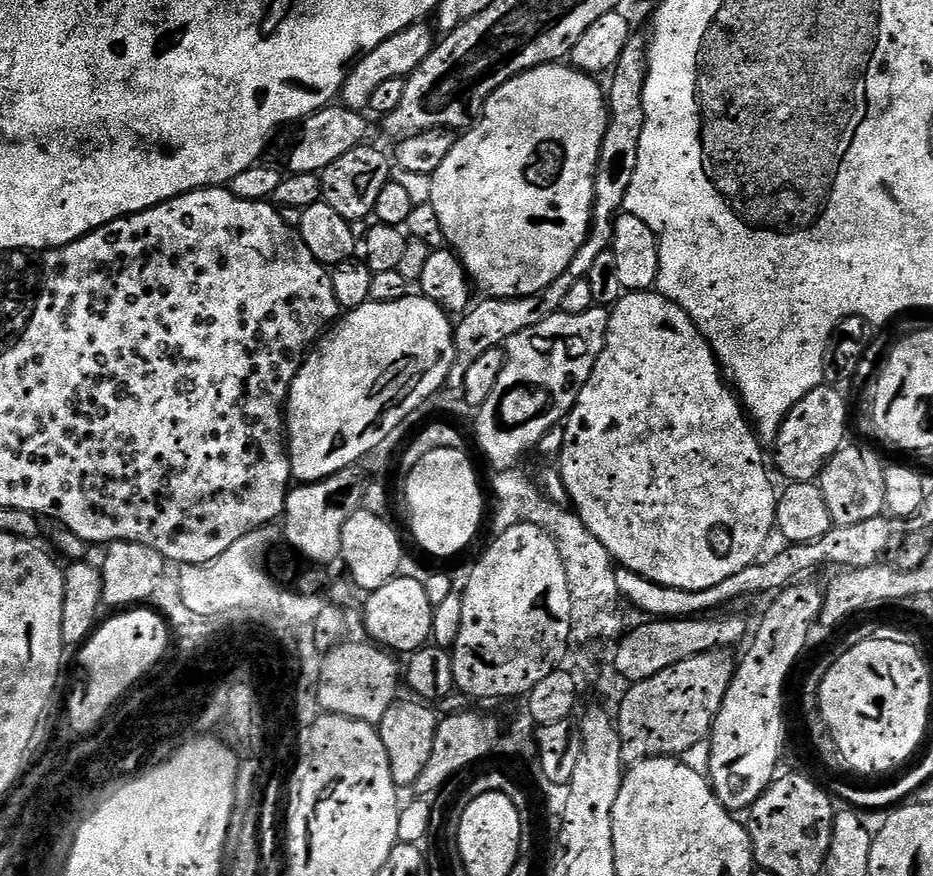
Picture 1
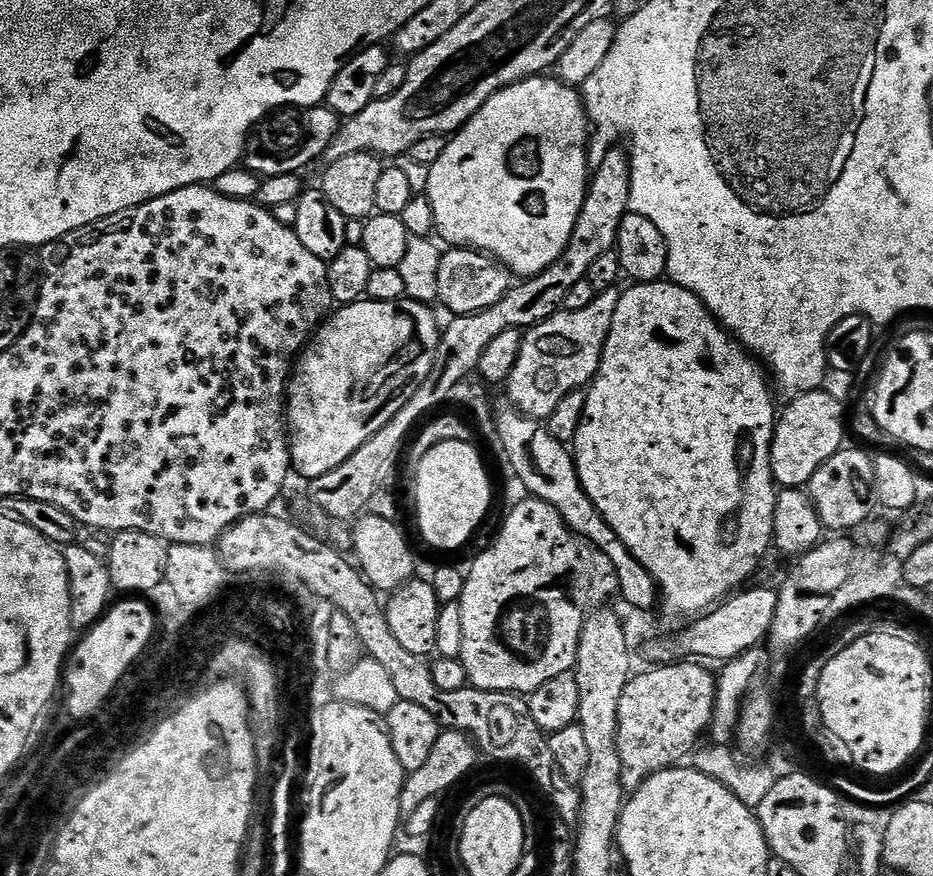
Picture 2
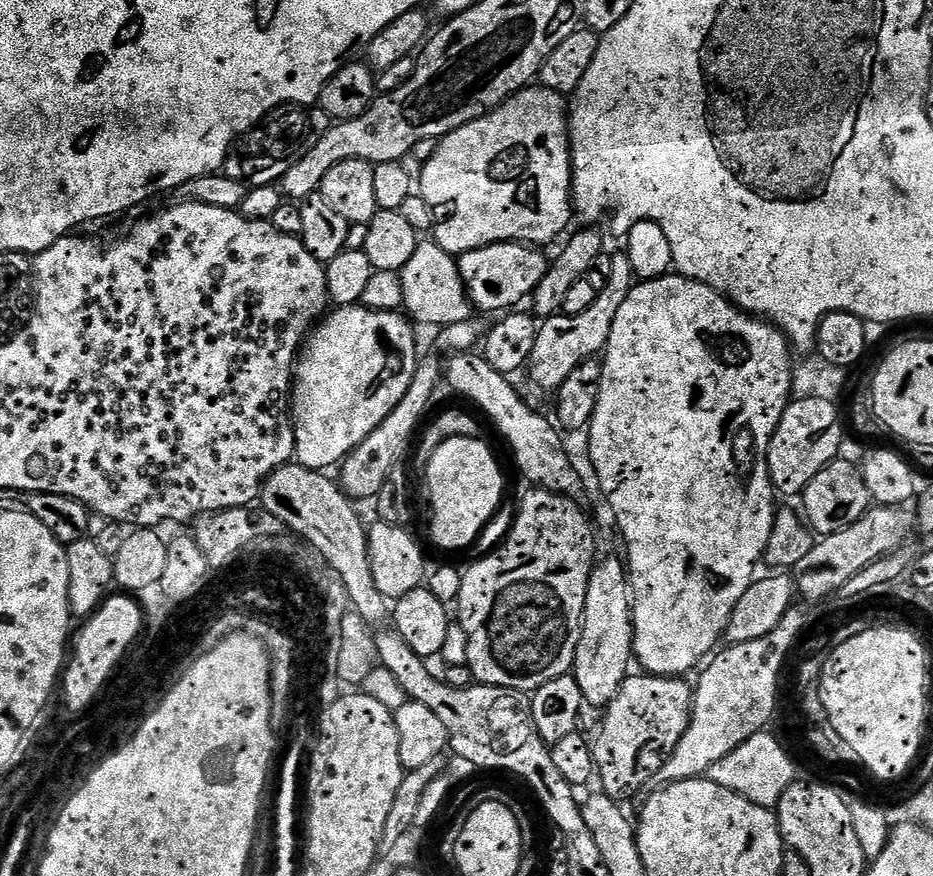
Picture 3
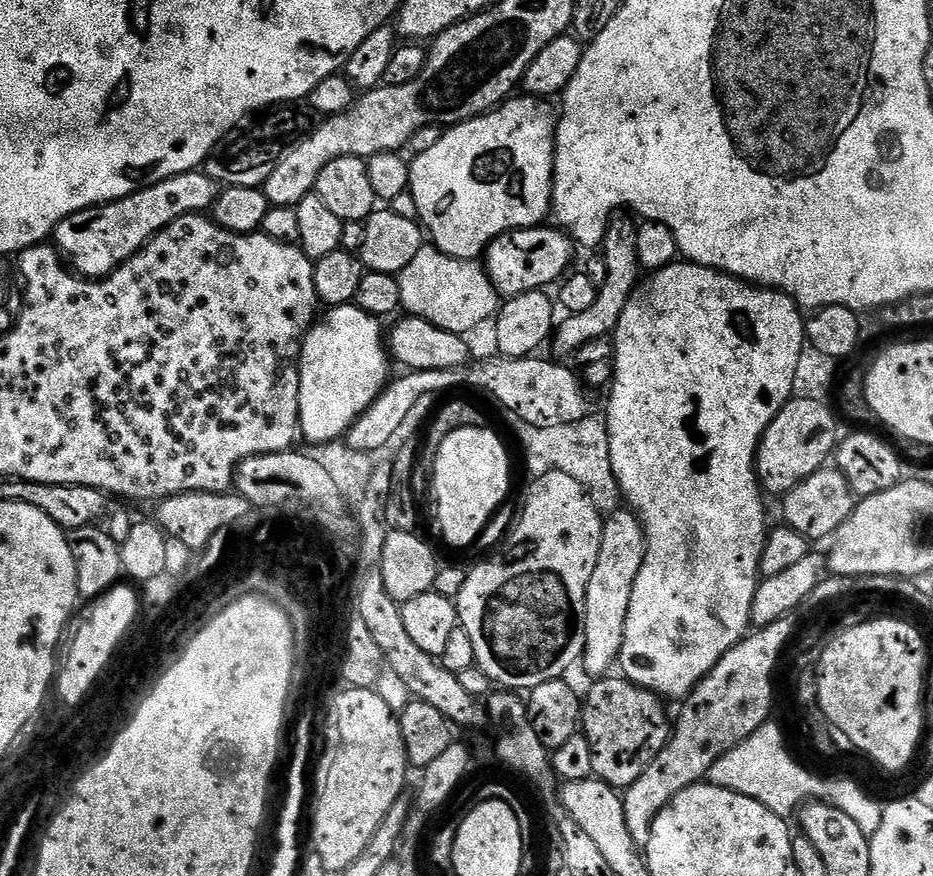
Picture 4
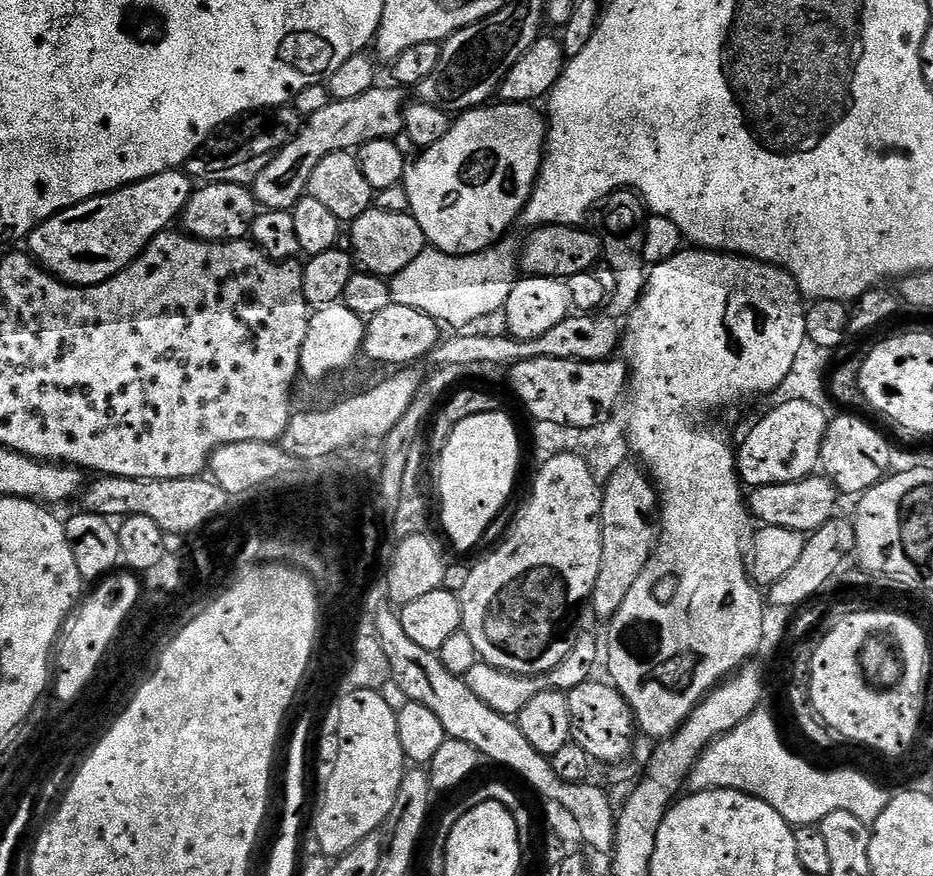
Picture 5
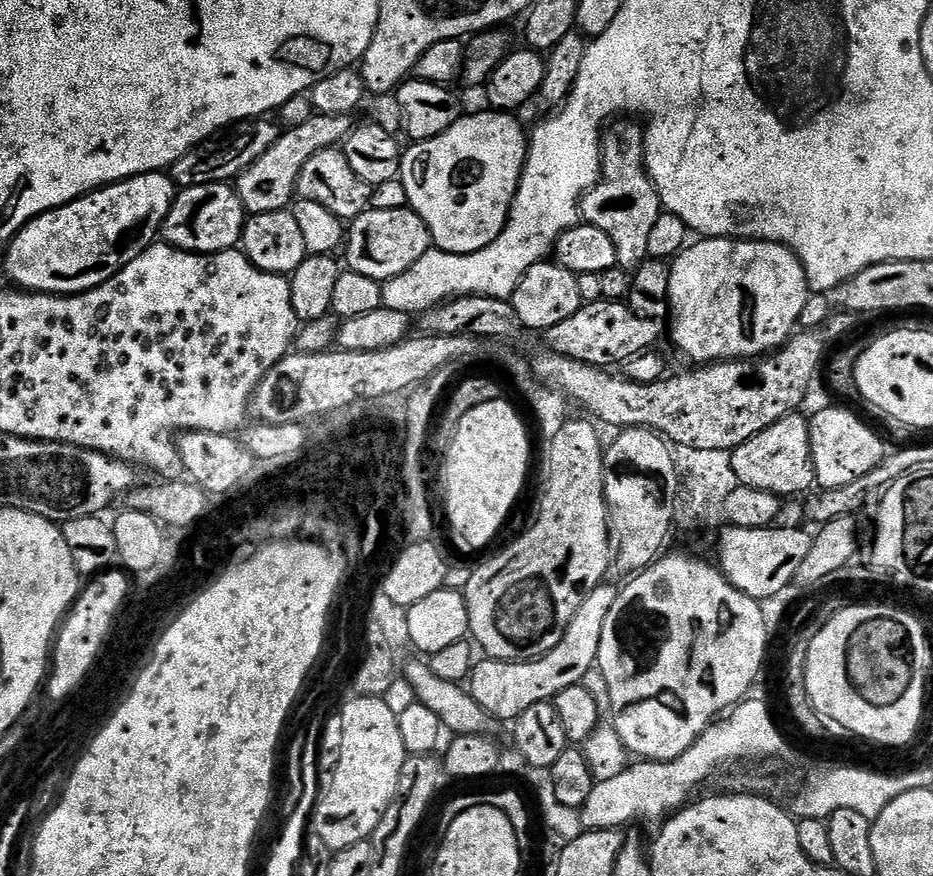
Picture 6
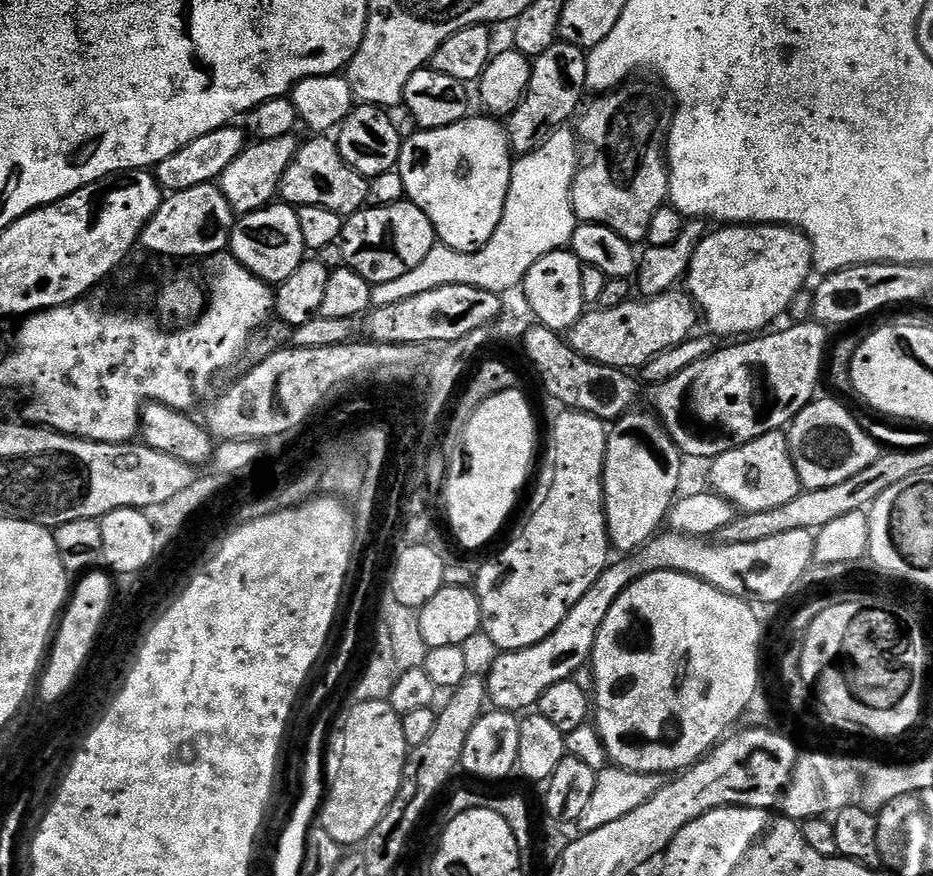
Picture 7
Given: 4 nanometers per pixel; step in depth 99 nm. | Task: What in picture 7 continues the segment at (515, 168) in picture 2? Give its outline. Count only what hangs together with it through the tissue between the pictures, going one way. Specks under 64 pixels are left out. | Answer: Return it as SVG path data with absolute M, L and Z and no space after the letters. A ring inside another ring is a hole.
M487 114L469 115L445 128L425 128L405 139L398 171L406 182L406 197L430 218L439 243L459 252L479 252L490 242L510 190L514 153L508 142L507 127Z

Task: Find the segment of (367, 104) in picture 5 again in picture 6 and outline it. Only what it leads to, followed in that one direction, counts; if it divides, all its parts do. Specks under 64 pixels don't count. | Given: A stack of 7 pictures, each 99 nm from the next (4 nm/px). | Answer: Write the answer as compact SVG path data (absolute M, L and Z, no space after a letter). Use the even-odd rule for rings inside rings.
M313 114L310 122L297 128L281 131L278 142L255 160L245 172L241 172L234 181L237 194L242 198L245 213L285 211L293 203L294 189L298 174L302 174L302 166L327 148L335 148L344 137L352 131L354 120L352 116L321 116Z

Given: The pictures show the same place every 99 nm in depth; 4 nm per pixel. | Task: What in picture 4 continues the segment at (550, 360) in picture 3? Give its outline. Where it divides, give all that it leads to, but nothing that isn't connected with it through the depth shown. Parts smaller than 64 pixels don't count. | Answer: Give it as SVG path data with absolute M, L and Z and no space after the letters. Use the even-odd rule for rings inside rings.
M616 214L608 221L604 232L602 255L606 262L606 278L598 285L598 298L594 298L594 306L590 310L582 310L582 314L565 315L559 321L554 332L554 344L560 352L574 354L583 344L599 336L615 333L616 324L622 318L622 310L626 310L626 302L631 298L642 280L642 269L638 262L638 224L631 215Z

